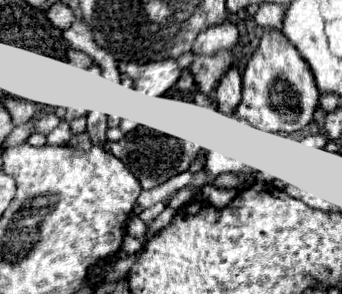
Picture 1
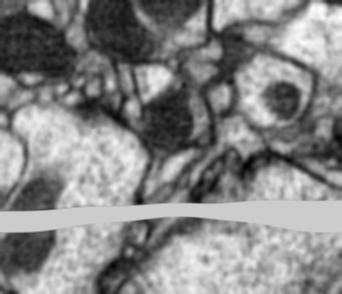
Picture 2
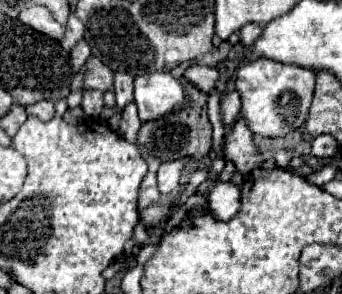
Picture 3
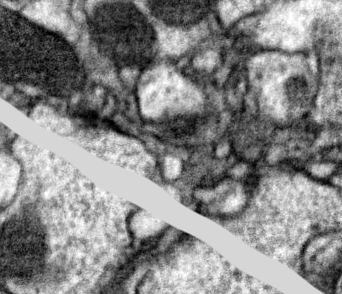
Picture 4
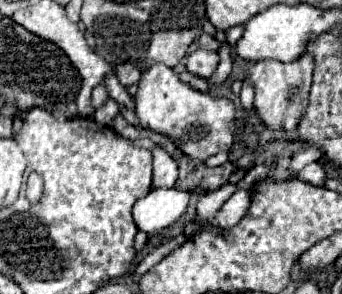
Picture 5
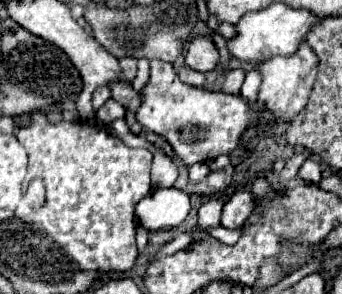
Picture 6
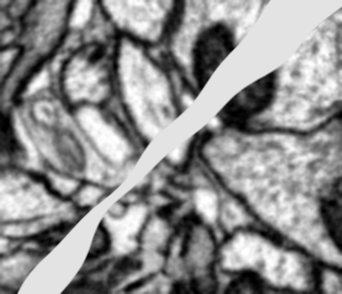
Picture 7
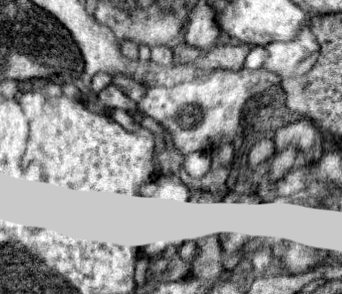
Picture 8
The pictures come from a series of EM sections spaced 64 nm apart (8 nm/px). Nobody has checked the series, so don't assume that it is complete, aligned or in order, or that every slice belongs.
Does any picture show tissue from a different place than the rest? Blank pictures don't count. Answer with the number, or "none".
7

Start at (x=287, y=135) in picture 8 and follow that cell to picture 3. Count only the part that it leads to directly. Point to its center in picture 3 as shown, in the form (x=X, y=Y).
(x=323, y=177)

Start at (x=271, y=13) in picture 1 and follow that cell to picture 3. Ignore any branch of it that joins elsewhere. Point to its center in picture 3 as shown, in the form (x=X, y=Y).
(x=250, y=33)

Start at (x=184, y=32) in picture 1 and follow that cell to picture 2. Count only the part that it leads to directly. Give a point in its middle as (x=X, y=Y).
(x=155, y=23)

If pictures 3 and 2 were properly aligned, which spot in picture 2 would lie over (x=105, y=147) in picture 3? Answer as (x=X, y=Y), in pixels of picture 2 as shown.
(x=108, y=133)

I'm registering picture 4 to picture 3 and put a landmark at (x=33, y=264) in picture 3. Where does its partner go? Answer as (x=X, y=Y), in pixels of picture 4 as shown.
(x=26, y=276)

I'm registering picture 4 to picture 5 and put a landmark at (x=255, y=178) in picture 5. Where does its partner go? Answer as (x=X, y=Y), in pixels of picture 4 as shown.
(x=259, y=171)

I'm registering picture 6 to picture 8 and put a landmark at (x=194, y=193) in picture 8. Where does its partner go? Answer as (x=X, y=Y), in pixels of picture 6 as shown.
(x=194, y=204)

